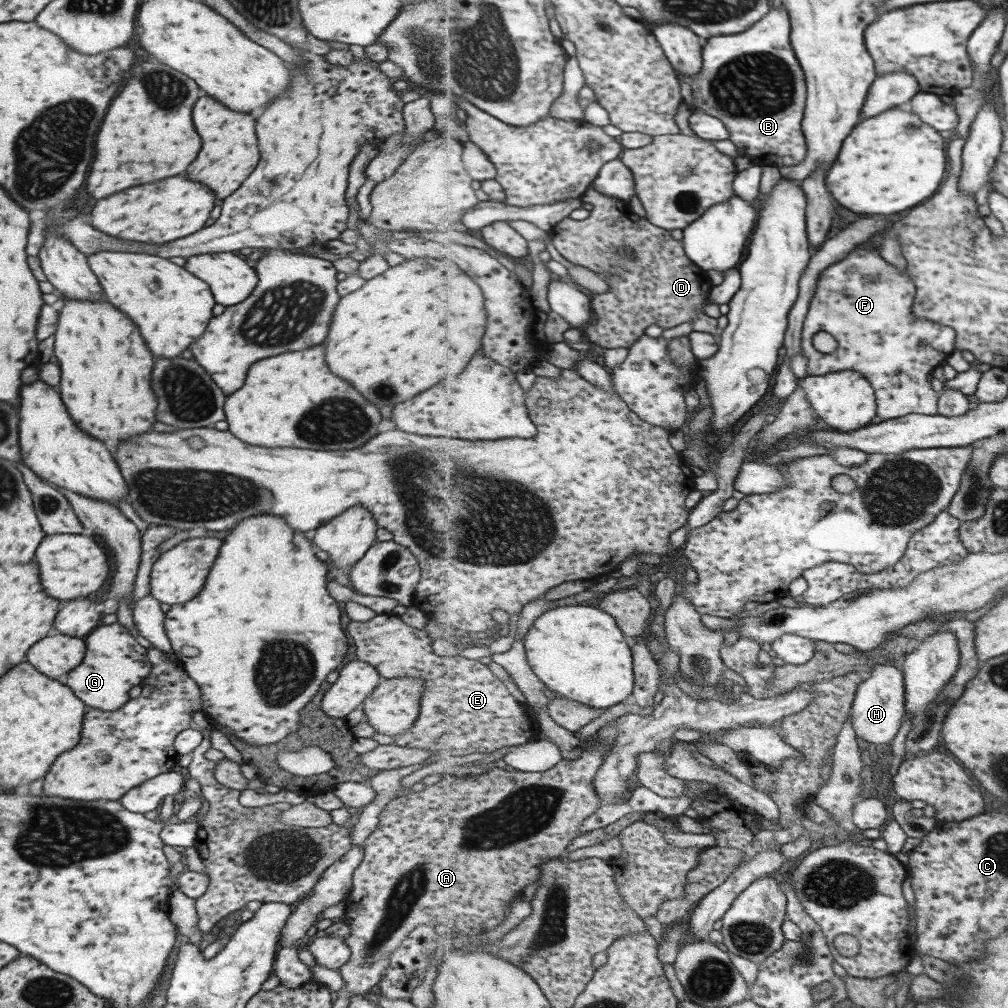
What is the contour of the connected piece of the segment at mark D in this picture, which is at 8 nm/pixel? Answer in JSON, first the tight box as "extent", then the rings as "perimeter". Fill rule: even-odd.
{"extent":[551,184,723,350],"perimeter":[[[593,184],[581,199],[592,206],[590,215],[583,221],[567,217],[551,231],[551,238],[556,250],[566,260],[603,275],[608,283],[609,290],[606,293],[591,295],[592,320],[582,328],[582,336],[586,341],[606,350],[631,348],[650,329],[660,331],[691,322],[693,331],[710,332],[720,343],[723,330],[717,328],[717,319],[703,312],[703,306],[714,286],[711,285],[707,270],[686,254],[683,241],[675,240],[669,230],[657,226],[647,216],[637,216],[627,201],[607,196],[594,188]],[[623,246],[632,248],[632,259],[620,253]]]}

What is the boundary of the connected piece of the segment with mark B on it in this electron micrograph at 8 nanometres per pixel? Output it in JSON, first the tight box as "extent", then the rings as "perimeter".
{"extent":[686,8,808,168],"perimeter":[[[787,8],[771,10],[769,16],[745,32],[716,36],[704,43],[701,73],[688,78],[686,85],[690,106],[696,106],[705,114],[715,116],[726,123],[730,130],[730,140],[739,154],[747,155],[751,160],[757,156],[773,154],[777,158],[782,158],[775,164],[784,164],[787,168],[797,166],[806,160],[807,139],[802,124],[806,117],[808,86],[802,63],[792,47],[792,22]]]}

